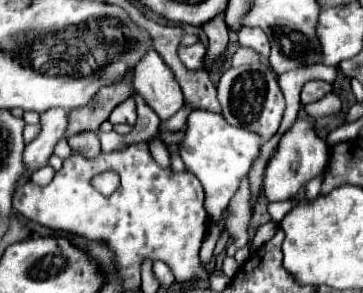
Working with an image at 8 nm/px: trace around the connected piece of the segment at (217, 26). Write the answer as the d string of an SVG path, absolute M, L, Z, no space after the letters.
M215 17L211 23L205 23L203 29L209 37L207 53L205 53L205 59L203 59L203 69L207 69L207 67L211 67L211 63L215 63L227 51L229 31L227 31L223 17Z

